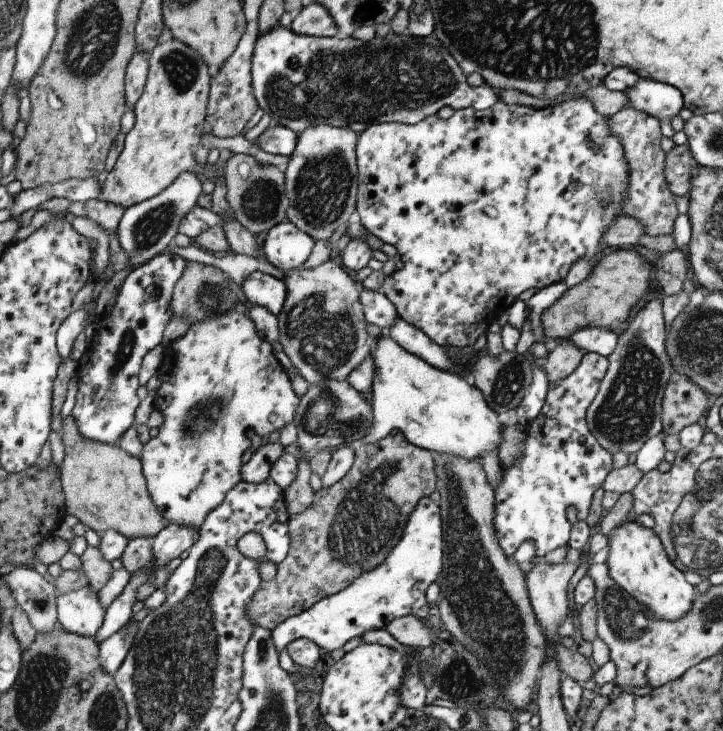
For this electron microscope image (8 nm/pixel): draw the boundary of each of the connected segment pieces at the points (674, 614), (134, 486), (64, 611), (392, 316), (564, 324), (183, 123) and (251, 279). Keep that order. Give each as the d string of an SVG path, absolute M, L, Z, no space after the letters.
M625 521L611 530L607 538L608 555L604 563L608 565L608 575L639 606L645 608L644 611L650 619L672 621L689 610L697 591L669 560L653 529L639 526L635 521Z
M72 414L59 423L59 428L66 454L61 466L61 478L68 515L76 517L88 529L96 530L101 535L115 529L129 540L154 538L169 525L153 500L141 458L126 451L119 443L111 444L83 436Z
M91 586L58 598L59 624L67 632L97 640L105 617L106 608Z
M364 290L361 293L361 302L368 324L379 326L383 332L387 332L401 318L400 312L386 294L379 291Z
M616 249L602 256L581 284L570 288L543 313L542 328L547 338L552 341L568 339L571 334L585 327L615 330L627 318L631 304L635 304L647 290L650 272L652 267L647 268L647 263L633 250Z
M168 38L161 41L150 54L150 73L136 111L136 123L129 134L124 135L124 144L114 166L108 172L102 195L97 199L124 206L126 210L159 195L177 180L183 172L201 173L203 166L195 164L195 152L201 146L201 136L206 132L208 104L212 92L212 69L194 47Z
M253 271L242 282L241 290L249 302L268 308L277 316L288 298L287 285L283 279L260 271Z

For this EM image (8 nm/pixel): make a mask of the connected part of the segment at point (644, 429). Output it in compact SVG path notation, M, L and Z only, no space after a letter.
M653 298L638 310L627 328L619 332L613 352L606 356L608 367L587 407L585 420L597 444L612 455L616 452L635 454L646 440L662 430L664 386L673 371L665 352L665 339L662 301Z

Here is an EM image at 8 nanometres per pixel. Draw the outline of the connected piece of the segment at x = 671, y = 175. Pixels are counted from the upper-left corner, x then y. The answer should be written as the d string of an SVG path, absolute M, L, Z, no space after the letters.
M686 144L675 145L664 153L664 177L674 196L688 194L689 179L695 164L695 159Z

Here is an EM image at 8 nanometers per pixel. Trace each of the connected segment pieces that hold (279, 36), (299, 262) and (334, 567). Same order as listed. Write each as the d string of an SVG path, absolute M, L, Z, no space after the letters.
M280 23L273 27L273 30L260 34L255 50L252 56L252 77L253 90L257 97L260 108L270 116L272 123L277 125L285 125L292 128L297 133L302 133L311 125L319 123L329 123L330 125L339 127L354 128L359 135L363 134L374 124L381 123L405 123L406 125L419 124L428 116L437 114L443 106L450 106L455 111L459 109L474 108L478 111L486 111L488 108L494 107L500 100L499 90L493 86L473 87L467 82L467 75L457 62L456 57L449 52L441 43L430 42L428 37L416 37L413 35L398 35L397 33L389 33L386 37L374 36L370 41L353 40L350 36L337 37L312 37L309 35L301 35L293 29L285 28Z
M287 219L265 235L262 245L268 262L285 272L300 269L309 260L315 241L291 219Z
M401 432L390 434L379 442L357 445L355 464L349 474L330 487L317 491L315 500L306 511L290 515L290 553L278 564L277 576L273 580L264 581L256 590L252 603L248 604L248 618L273 632L284 620L345 590L358 576L374 571L399 544L409 515L423 498L430 497L436 491L438 479L436 460L431 456L431 450L413 444Z

